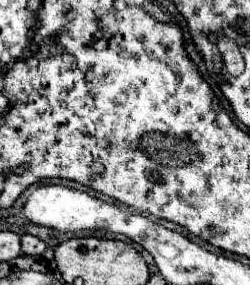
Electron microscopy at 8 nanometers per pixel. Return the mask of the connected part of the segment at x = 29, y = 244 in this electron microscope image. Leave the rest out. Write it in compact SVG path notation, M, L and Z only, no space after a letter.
M21 235L21 251L25 255L41 255L45 251L45 243L33 235Z

